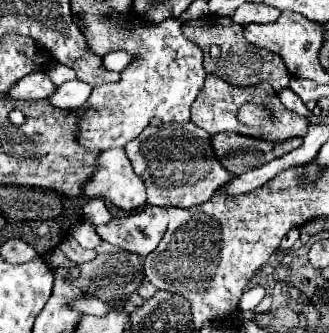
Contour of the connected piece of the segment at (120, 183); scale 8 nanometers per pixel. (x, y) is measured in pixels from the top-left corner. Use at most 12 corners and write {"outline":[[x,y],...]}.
{"outline":[[124,149],[100,153],[84,195],[110,199],[124,211],[148,203]]}

